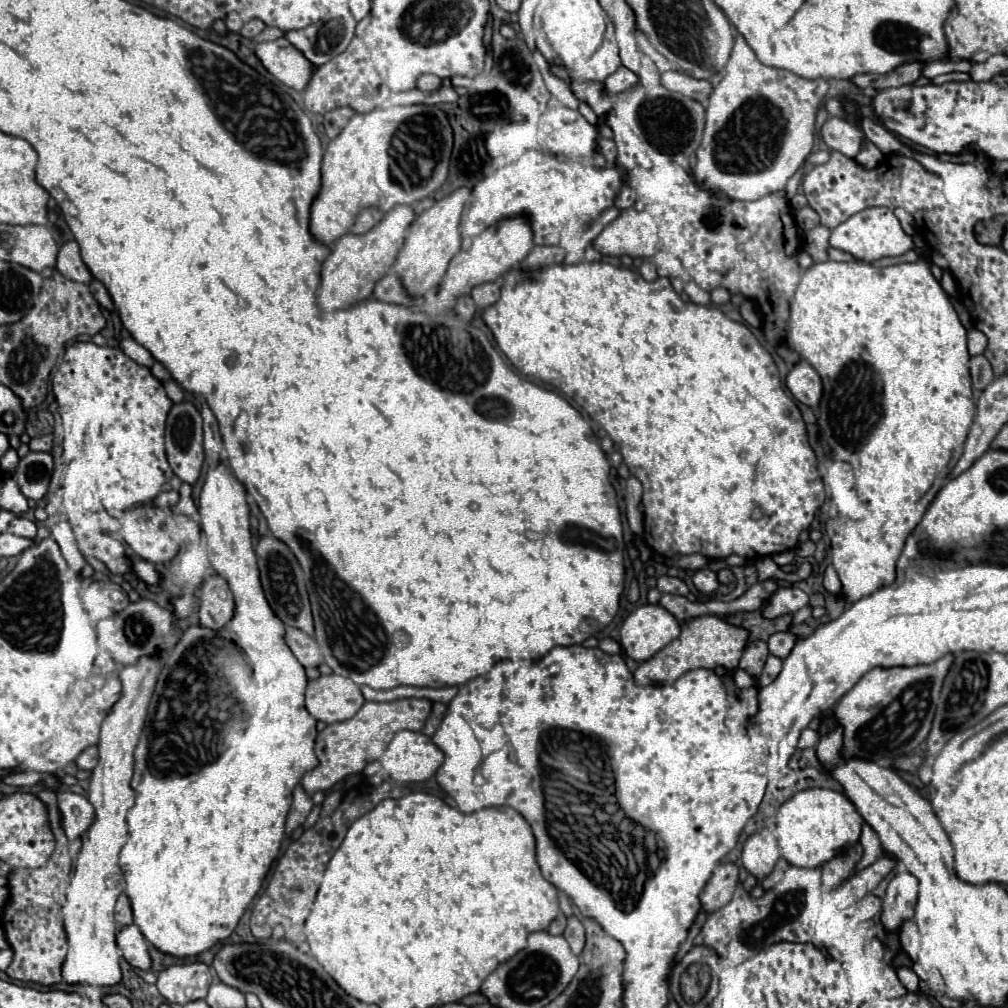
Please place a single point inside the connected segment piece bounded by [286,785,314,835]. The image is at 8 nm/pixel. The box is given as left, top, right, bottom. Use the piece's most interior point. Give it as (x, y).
(301, 803)

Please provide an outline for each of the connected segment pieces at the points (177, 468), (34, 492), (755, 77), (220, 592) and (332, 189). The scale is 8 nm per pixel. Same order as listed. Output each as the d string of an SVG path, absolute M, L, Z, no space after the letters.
M194 403L172 405L166 419L166 455L168 463L182 481L194 485L204 463L202 417Z
M30 451L24 459L20 459L14 479L20 487L20 491L28 499L40 501L48 491L48 483L52 479L52 473L54 473L52 455Z
M736 35L724 79L710 95L694 179L704 189L722 191L740 201L754 201L784 189L812 151L816 111L826 91L826 79L804 79L762 65L746 39Z
M210 575L200 589L200 625L222 629L234 615L232 591L224 577Z
M410 105L410 107L390 107L390 109L374 109L370 113L356 113L350 123L342 129L342 133L332 139L326 147L326 153L324 153L324 159L322 159L322 185L320 185L320 191L318 195L314 197L312 201L312 207L310 207L310 233L312 237L322 243L322 245L332 245L338 237L346 235L350 231L350 227L354 225L354 219L356 215L360 213L360 209L364 207L378 207L380 211L390 211L392 207L396 205L412 205L428 195L432 195L436 189L440 189L440 185L446 181L448 177L448 161L450 161L450 151L452 151L452 129L450 129L450 123L446 119L446 113L440 111L438 107L434 105Z

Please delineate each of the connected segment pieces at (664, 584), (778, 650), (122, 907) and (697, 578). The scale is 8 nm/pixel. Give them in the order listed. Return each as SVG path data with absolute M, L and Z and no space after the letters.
M668 575L658 577L658 589L660 589L662 593L688 595L688 587L686 587L686 583L684 583L682 579L678 579L678 577L668 577Z
M784 631L784 633L774 633L774 635L768 639L770 653L776 655L776 657L780 657L780 659L784 659L784 657L788 655L788 651L792 651L794 643L796 643L796 637L794 637L792 633L788 633L788 631Z
M122 893L118 903L116 903L116 921L118 925L132 925L132 909L130 909L130 901L128 897Z
M704 567L704 569L696 571L694 577L692 577L692 583L700 593L714 593L716 587L718 587L716 573L710 567Z

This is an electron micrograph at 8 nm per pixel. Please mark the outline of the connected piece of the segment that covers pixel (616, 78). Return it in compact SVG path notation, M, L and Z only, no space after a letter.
M620 67L620 69L616 69L616 71L604 81L604 93L606 93L608 97L614 97L614 95L618 95L618 93L634 87L636 83L638 83L638 77L636 77L632 71L628 71L626 67Z

